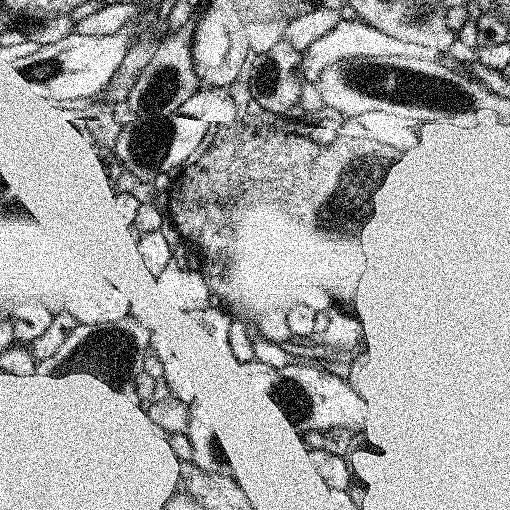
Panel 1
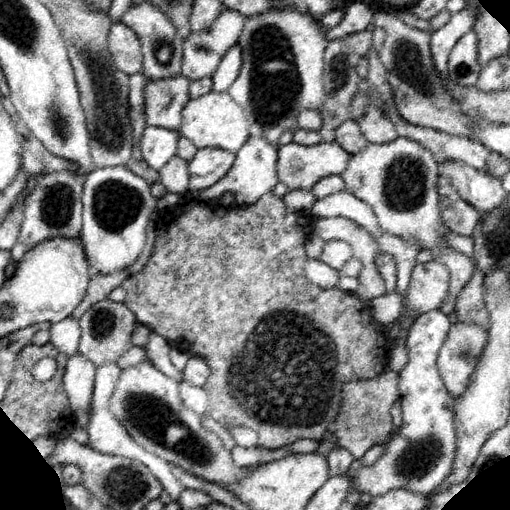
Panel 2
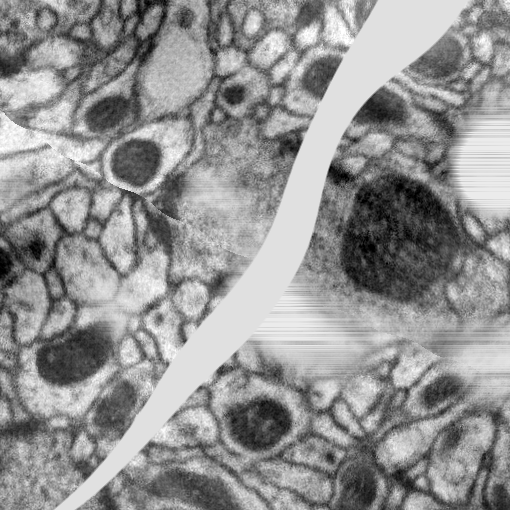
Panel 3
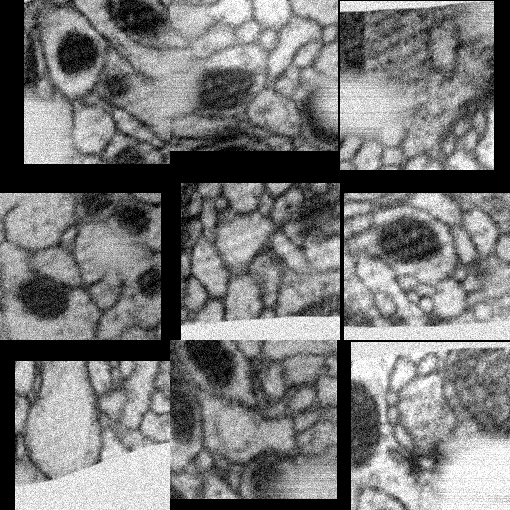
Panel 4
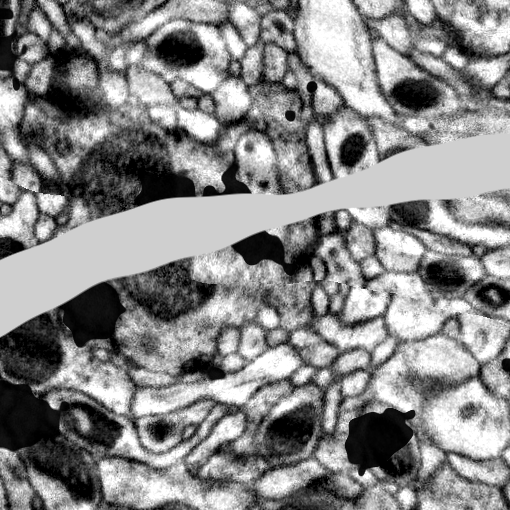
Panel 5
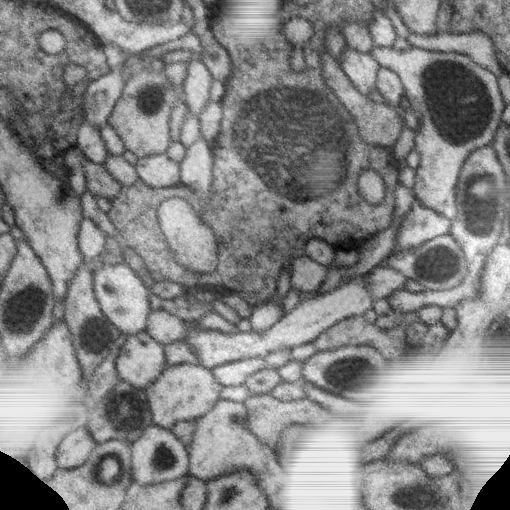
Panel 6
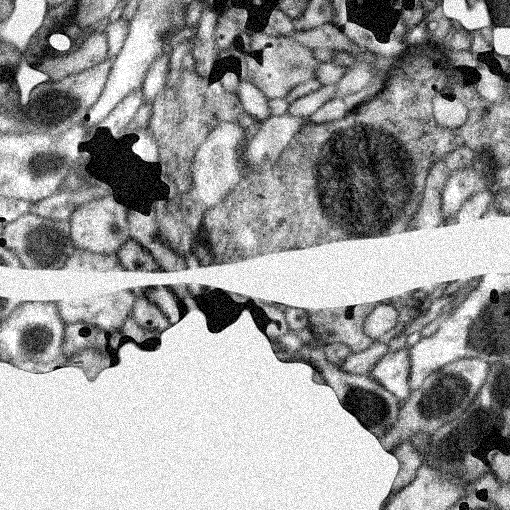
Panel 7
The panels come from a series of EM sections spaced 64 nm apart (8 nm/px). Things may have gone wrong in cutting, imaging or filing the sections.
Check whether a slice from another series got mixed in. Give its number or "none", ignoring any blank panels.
none

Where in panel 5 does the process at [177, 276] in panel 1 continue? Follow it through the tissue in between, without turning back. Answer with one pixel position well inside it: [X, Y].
[367, 336]

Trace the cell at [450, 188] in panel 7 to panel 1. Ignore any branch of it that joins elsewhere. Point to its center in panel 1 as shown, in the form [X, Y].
[354, 86]

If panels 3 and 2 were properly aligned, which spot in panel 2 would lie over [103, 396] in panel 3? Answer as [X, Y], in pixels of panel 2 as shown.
[323, 65]

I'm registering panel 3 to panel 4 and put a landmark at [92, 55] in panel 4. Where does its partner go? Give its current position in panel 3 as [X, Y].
[120, 162]

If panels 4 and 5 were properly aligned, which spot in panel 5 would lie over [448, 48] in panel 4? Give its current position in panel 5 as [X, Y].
[259, 171]

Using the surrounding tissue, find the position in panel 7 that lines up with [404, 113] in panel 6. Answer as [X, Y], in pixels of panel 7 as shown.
[459, 294]

